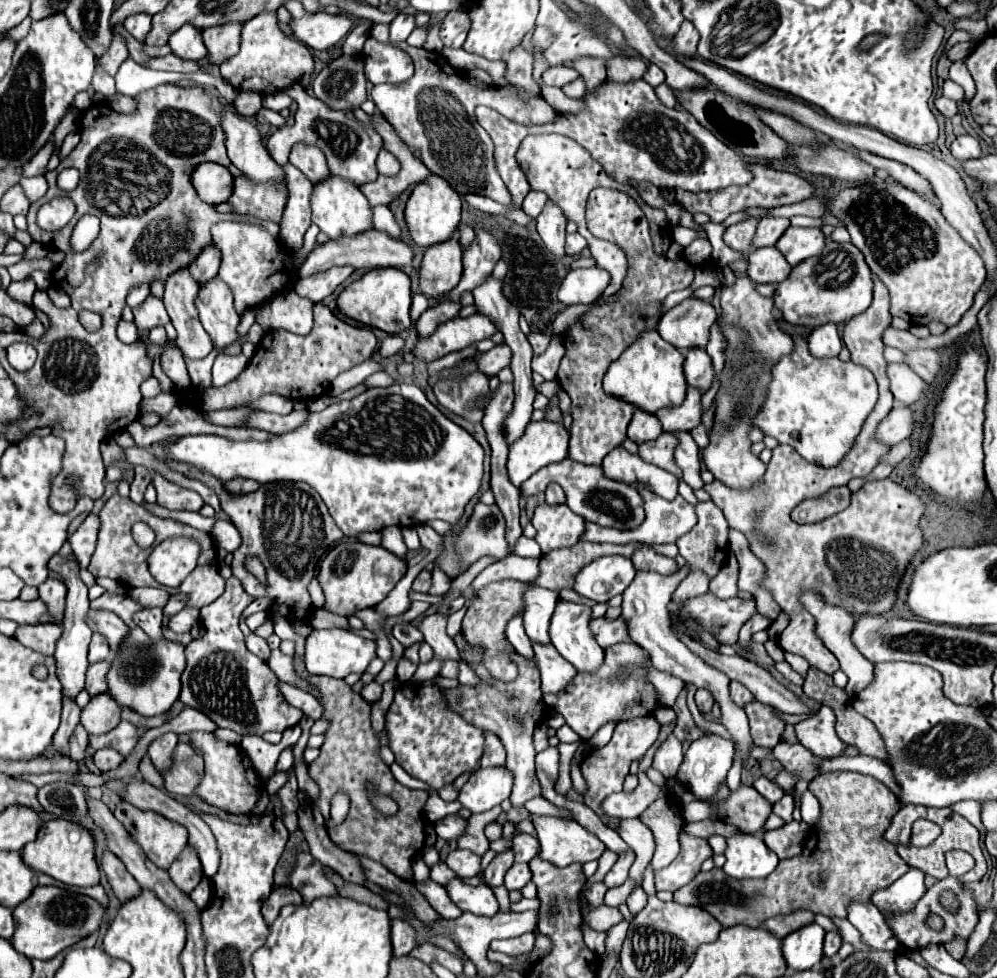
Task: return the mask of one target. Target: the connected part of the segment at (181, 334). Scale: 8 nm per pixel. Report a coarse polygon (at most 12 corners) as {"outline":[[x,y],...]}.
{"outline":[[189,268],[165,280],[163,304],[189,358],[205,358],[213,340],[193,306],[199,284]]}

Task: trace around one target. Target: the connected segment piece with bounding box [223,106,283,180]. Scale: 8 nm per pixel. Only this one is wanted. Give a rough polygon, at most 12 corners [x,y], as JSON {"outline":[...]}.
{"outline":[[223,106],[229,158],[253,180],[283,180],[253,122]]}

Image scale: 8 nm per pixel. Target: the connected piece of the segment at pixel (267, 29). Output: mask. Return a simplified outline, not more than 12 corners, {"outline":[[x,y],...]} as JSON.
{"outline":[[277,12],[243,24],[241,50],[221,66],[239,92],[269,96],[313,74],[309,48]]}

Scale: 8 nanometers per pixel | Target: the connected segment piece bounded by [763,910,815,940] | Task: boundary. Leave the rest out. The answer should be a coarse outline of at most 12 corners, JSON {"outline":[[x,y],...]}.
{"outline":[[813,912],[773,916],[763,928],[783,940],[787,934],[811,924]]}

